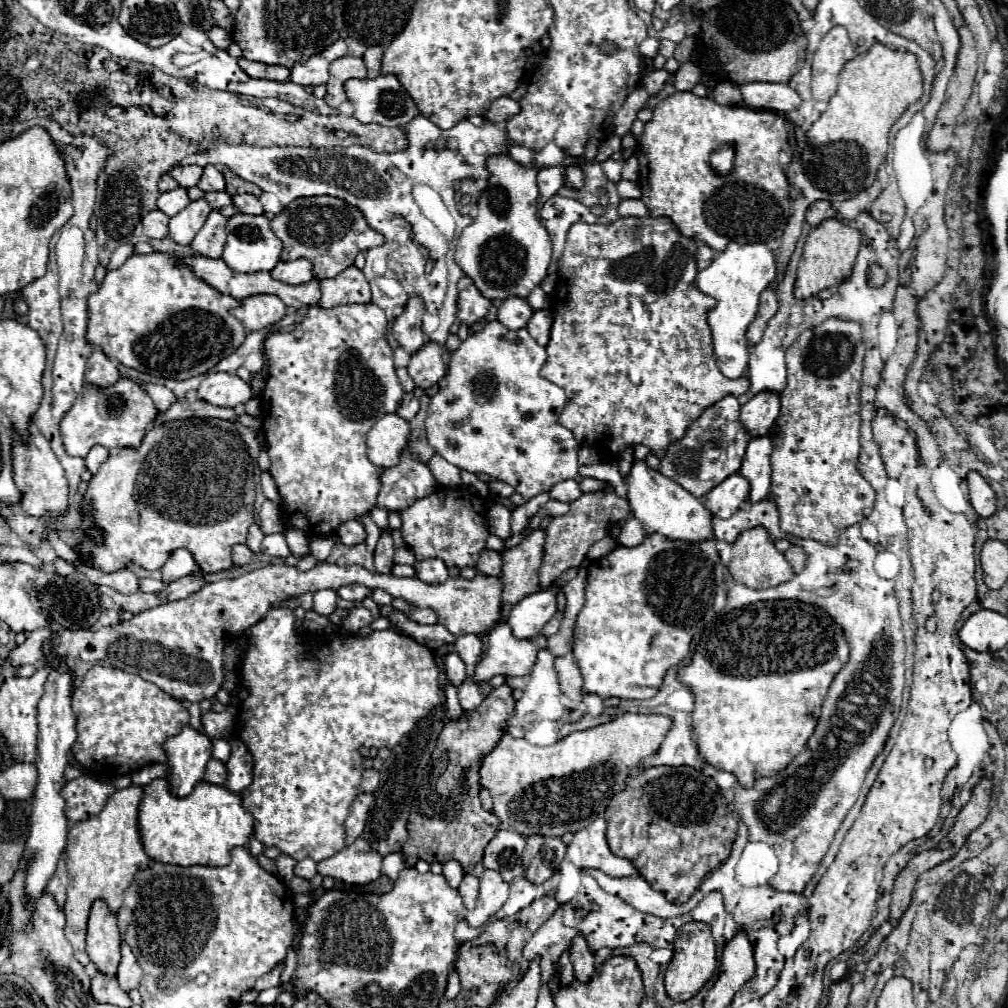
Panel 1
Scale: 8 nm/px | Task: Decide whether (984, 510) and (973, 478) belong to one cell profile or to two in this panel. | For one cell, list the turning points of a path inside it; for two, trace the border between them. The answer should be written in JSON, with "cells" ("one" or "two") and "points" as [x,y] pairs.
{"cells":"one","points":[[979,496]]}

